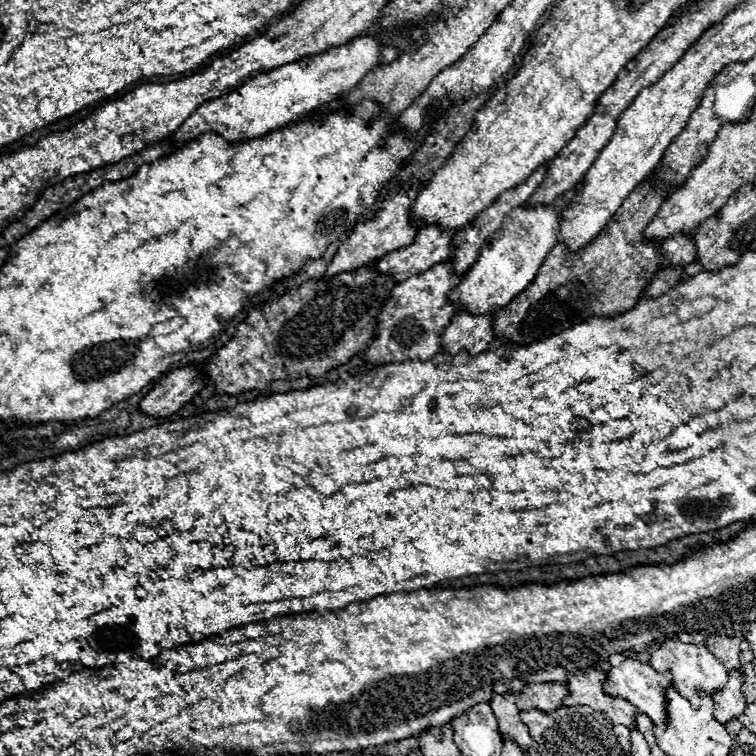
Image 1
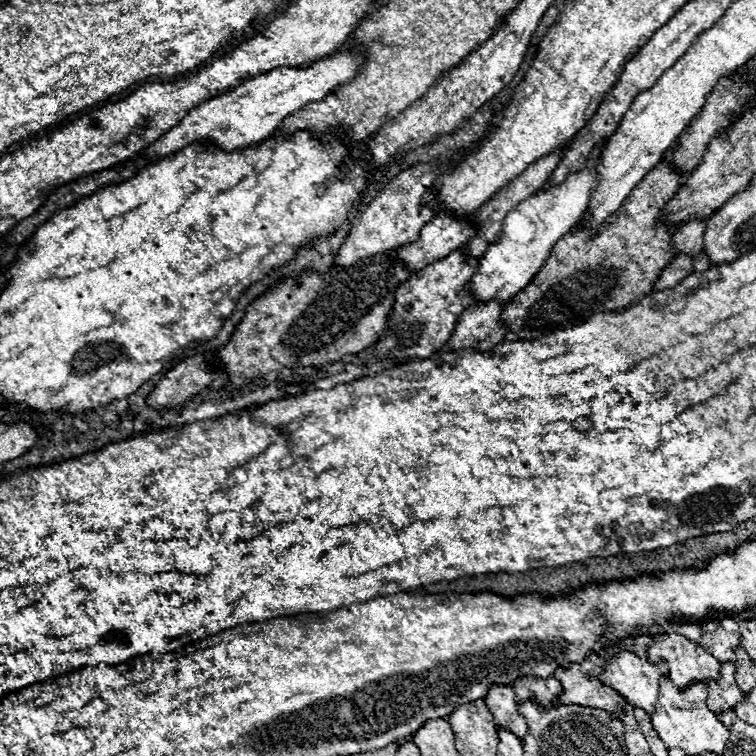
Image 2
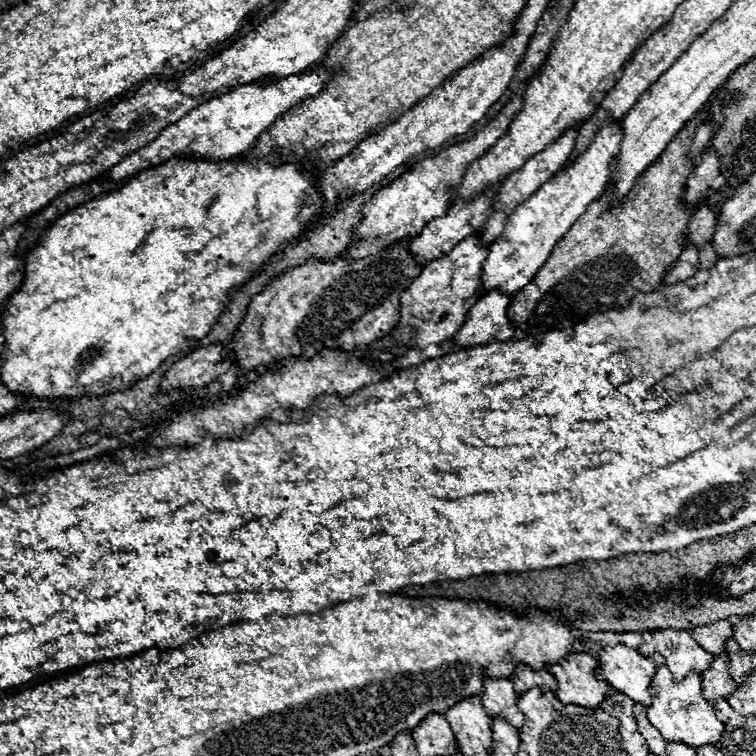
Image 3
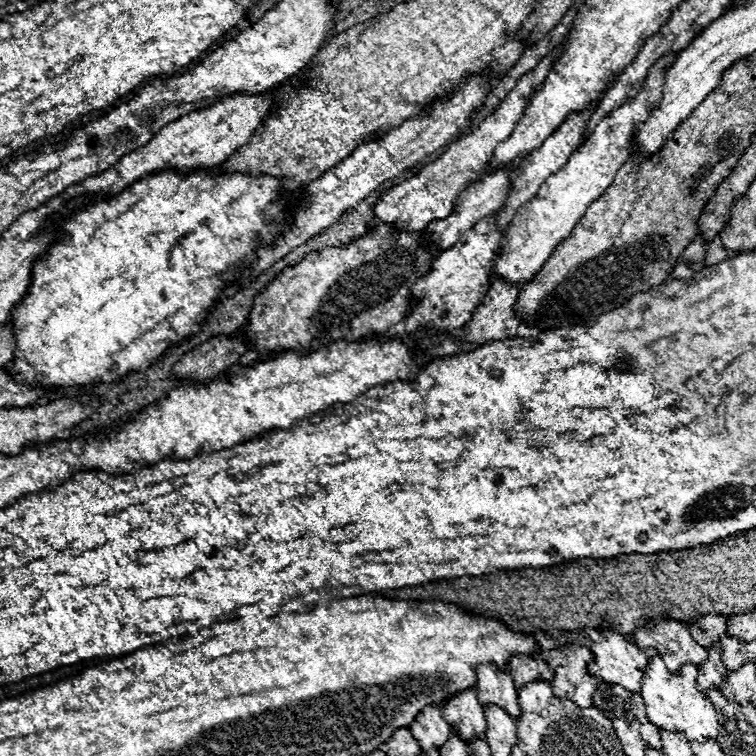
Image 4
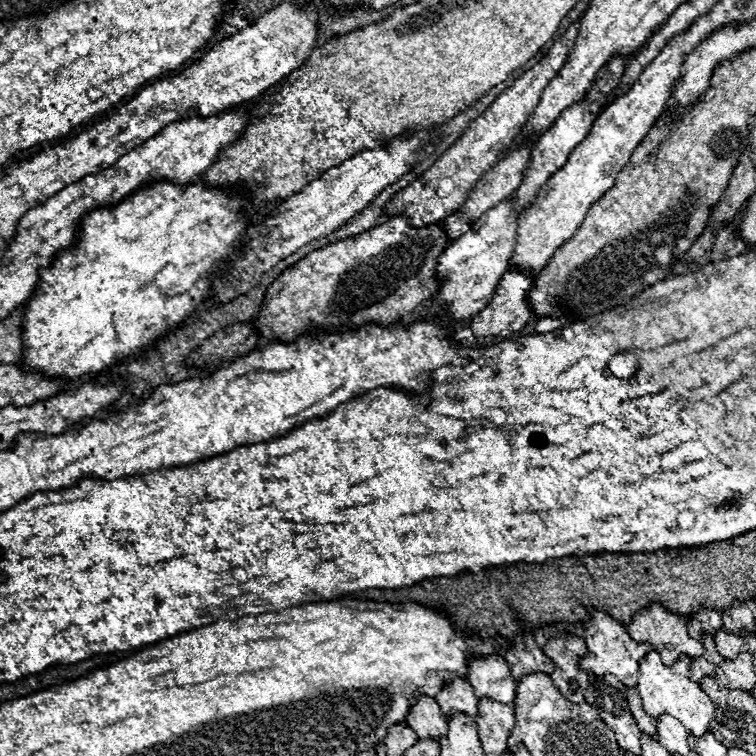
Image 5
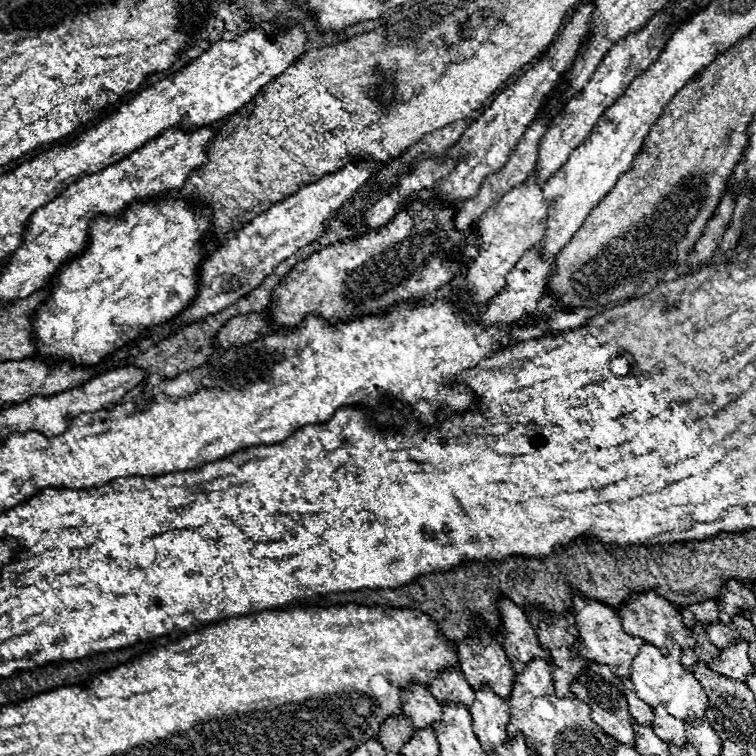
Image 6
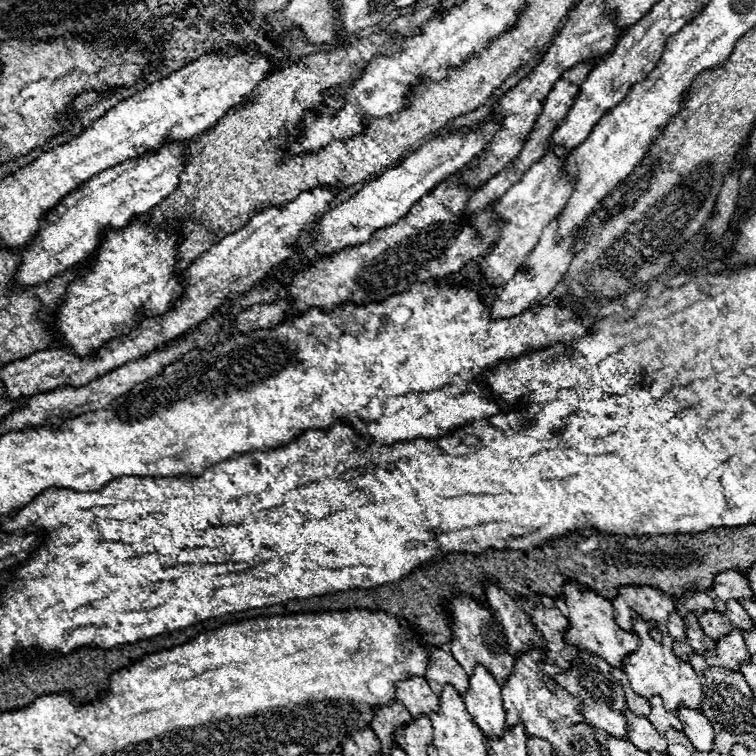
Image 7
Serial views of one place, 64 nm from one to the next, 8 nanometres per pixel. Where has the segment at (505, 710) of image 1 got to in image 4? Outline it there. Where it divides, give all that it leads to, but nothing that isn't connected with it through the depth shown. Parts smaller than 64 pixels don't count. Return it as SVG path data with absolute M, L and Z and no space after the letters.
M480 664L476 668L476 678L476 694L484 706L500 706L514 720L520 718L522 712L518 706L518 690L508 672L500 672L492 664Z

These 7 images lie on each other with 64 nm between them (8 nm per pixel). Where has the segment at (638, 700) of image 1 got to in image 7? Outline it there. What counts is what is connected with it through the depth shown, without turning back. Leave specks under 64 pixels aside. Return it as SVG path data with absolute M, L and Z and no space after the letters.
M564 584L564 602L568 608L568 620L570 620L570 628L566 632L566 642L588 652L588 654L598 654L600 658L604 658L612 668L624 670L624 662L626 658L636 652L640 638L634 634L624 632L614 618L614 608L610 602L606 602L602 596L598 596L596 592L590 592L586 588L582 588L580 584Z

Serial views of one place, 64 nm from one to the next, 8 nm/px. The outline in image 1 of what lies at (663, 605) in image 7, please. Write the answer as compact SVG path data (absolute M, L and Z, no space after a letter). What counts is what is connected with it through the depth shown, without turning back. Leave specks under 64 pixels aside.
M678 638L674 640L664 640L658 648L652 650L650 654L650 666L664 674L670 672L672 674L672 686L690 700L692 708L700 706L700 696L702 692L706 692L708 696L712 696L714 692L722 690L728 682L728 672L726 668L704 648L704 646L696 646L696 644L684 644Z

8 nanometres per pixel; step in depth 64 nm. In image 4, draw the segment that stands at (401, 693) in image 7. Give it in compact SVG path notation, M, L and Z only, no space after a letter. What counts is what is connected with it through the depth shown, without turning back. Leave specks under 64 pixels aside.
M430 706L422 710L422 714L414 724L410 724L410 732L418 740L420 750L426 754L432 748L440 750L444 746L444 742L452 734L452 726L442 718L438 706Z

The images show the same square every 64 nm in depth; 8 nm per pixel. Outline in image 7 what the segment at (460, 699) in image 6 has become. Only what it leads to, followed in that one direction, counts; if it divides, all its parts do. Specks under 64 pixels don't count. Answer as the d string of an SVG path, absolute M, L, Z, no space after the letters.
M432 648L432 662L430 662L430 668L426 674L426 682L430 684L430 688L436 696L442 694L446 684L454 686L460 696L464 696L464 692L468 690L466 672L462 670L462 666L458 666L454 656L444 652L442 648Z

